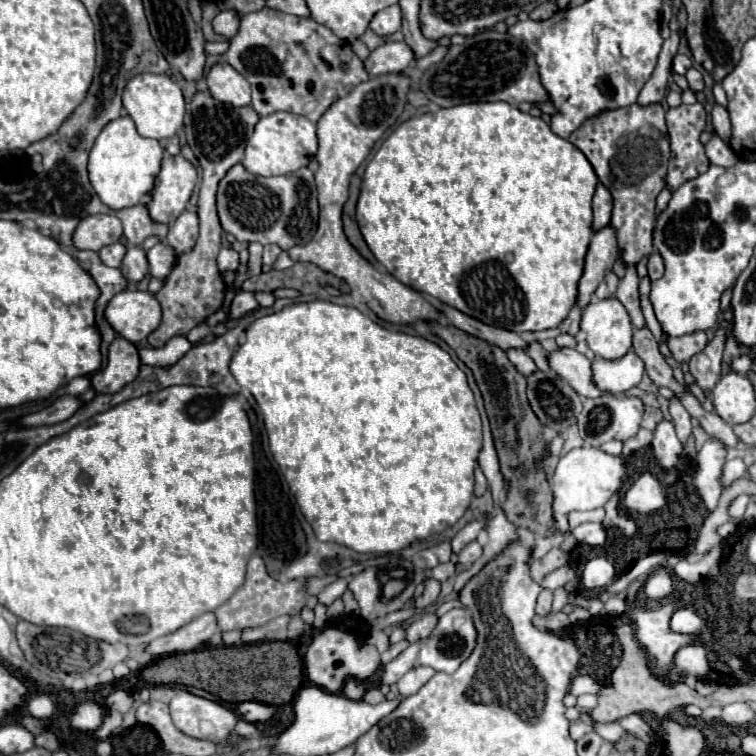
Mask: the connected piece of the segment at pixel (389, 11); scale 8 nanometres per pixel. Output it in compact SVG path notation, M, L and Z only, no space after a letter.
M391 5L391 7L381 9L371 19L371 25L369 27L377 35L389 35L389 33L395 33L397 29L401 29L401 9L399 9L399 5Z

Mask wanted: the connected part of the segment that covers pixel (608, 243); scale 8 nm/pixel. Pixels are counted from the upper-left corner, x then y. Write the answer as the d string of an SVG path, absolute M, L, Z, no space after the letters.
M605 227L605 229L593 233L589 251L585 257L585 269L579 279L577 307L583 309L589 305L591 295L595 293L595 289L601 283L601 279L605 277L605 273L611 271L617 257L619 257L619 251L617 251L617 243L615 243L615 231L611 227Z

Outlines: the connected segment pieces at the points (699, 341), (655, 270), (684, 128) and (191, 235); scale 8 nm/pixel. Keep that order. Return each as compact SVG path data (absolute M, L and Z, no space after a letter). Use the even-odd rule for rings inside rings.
M697 331L697 333L675 337L675 339L667 339L667 347L671 349L673 357L679 363L689 361L689 357L693 357L695 353L699 353L701 349L705 349L705 345L707 345L705 331Z
M653 251L649 255L649 261L647 261L647 271L649 271L649 279L659 279L663 275L663 259L657 251Z
M701 103L693 105L679 105L675 109L667 111L667 127L669 127L669 141L671 141L671 161L669 161L669 173L667 173L667 187L675 191L681 183L705 173L709 169L709 159L705 157L705 149L701 145L701 131L705 129L707 113Z
M183 211L177 221L169 225L167 233L167 243L175 249L177 255L189 253L193 245L197 243L197 213L195 211Z

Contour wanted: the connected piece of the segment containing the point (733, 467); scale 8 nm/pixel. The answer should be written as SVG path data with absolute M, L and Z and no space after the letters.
M741 459L725 461L725 469L721 473L721 487L729 487L733 481L743 477L745 473L747 473L747 467L745 467L745 463Z

